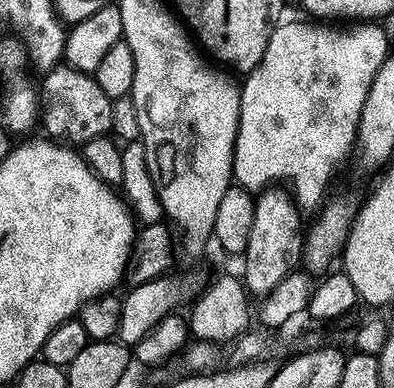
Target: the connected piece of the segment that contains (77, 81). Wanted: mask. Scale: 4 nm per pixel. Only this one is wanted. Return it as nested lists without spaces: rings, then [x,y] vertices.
[[[54,68],[44,75],[45,78],[41,82],[41,90],[39,86],[39,110],[43,115],[43,122],[45,118],[45,130],[44,133],[48,135],[50,139],[53,140],[64,140],[69,144],[77,144],[73,142],[78,142],[78,144],[84,144],[86,142],[92,141],[93,138],[104,138],[110,133],[113,129],[112,124],[112,110],[113,110],[113,101],[114,99],[109,98],[104,92],[103,88],[99,88],[96,77],[90,76],[88,73],[80,72],[72,68]]]

